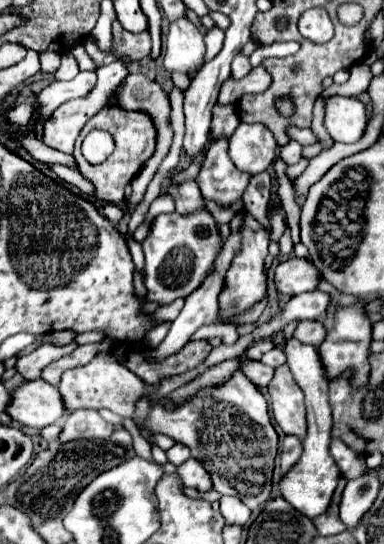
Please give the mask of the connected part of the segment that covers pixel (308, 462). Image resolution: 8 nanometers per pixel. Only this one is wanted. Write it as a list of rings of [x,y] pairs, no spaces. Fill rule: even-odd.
[[[288,339],[286,347],[286,363],[290,365],[290,371],[300,385],[300,389],[306,395],[306,413],[308,413],[308,433],[304,437],[304,453],[298,459],[298,463],[280,479],[280,495],[300,513],[306,517],[318,517],[326,511],[330,505],[332,493],[338,485],[340,471],[334,463],[334,459],[328,455],[328,443],[330,443],[330,429],[332,429],[332,413],[328,405],[328,381],[324,377],[324,369],[318,357],[316,347],[304,345],[296,339]]]

